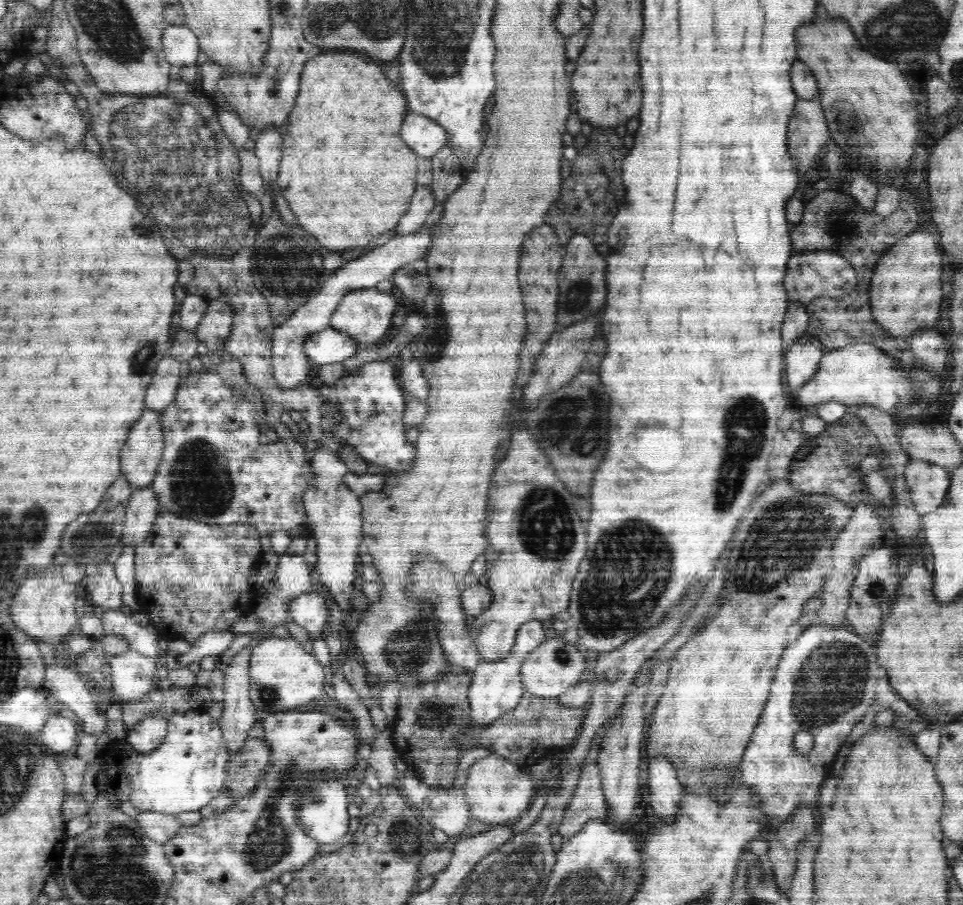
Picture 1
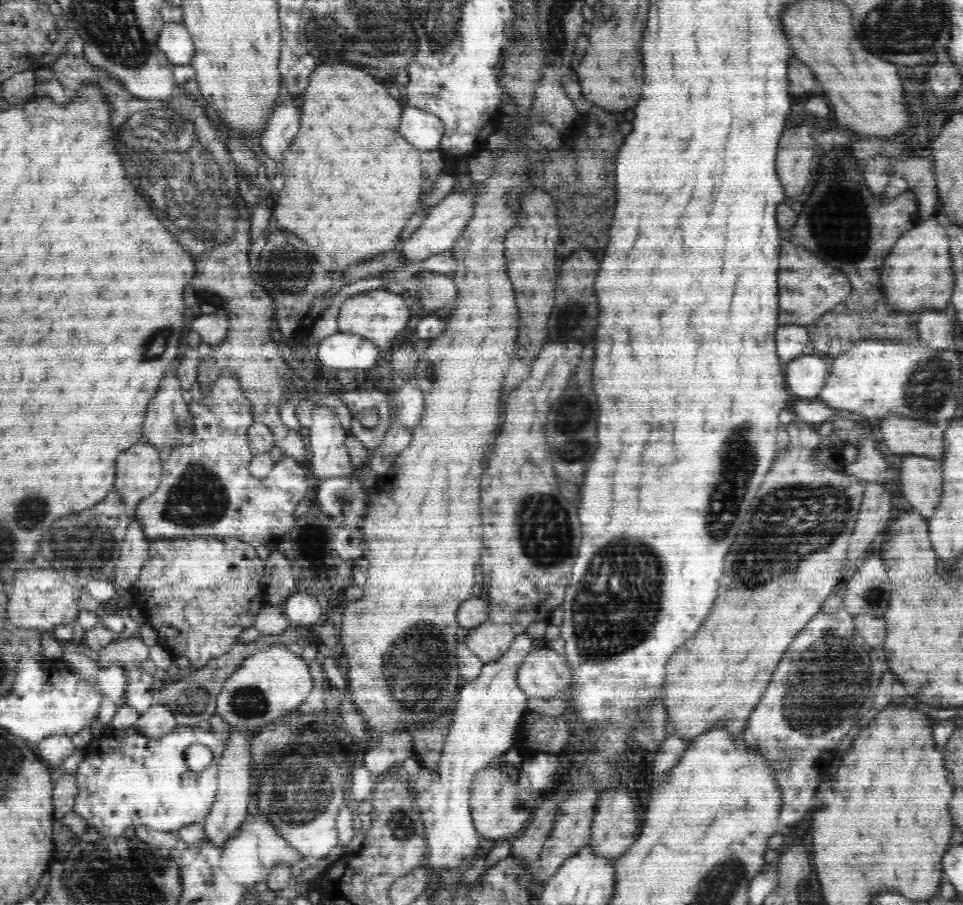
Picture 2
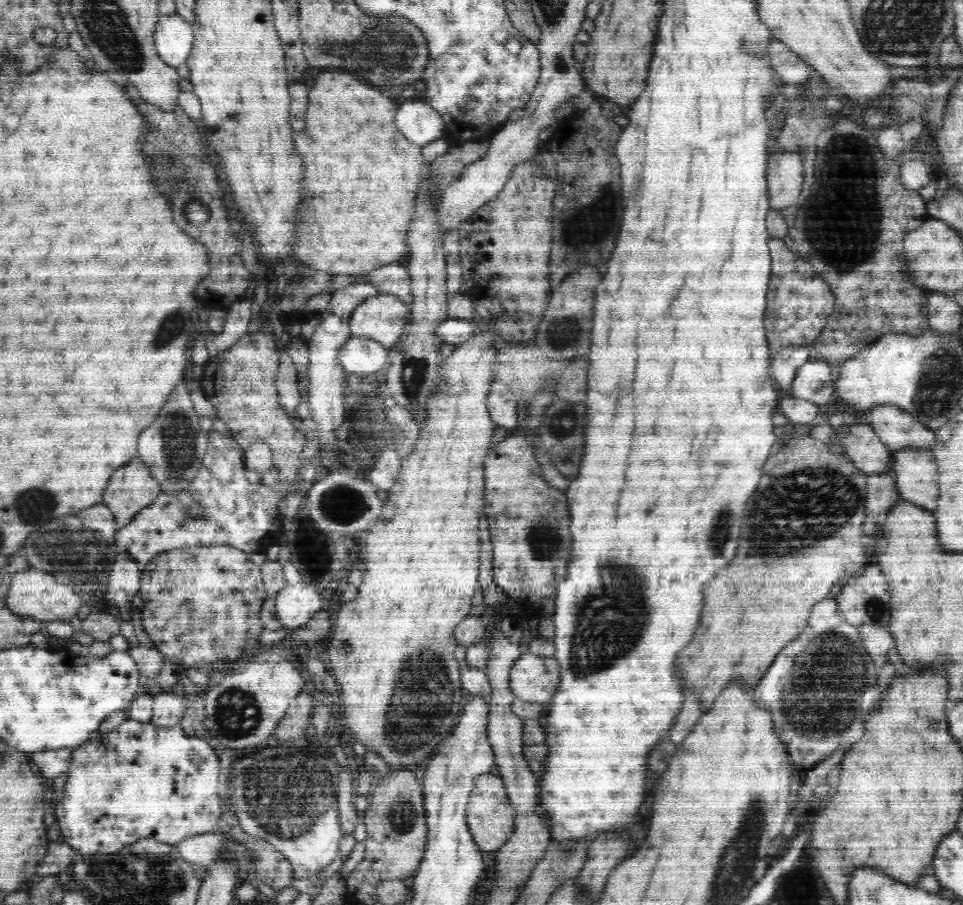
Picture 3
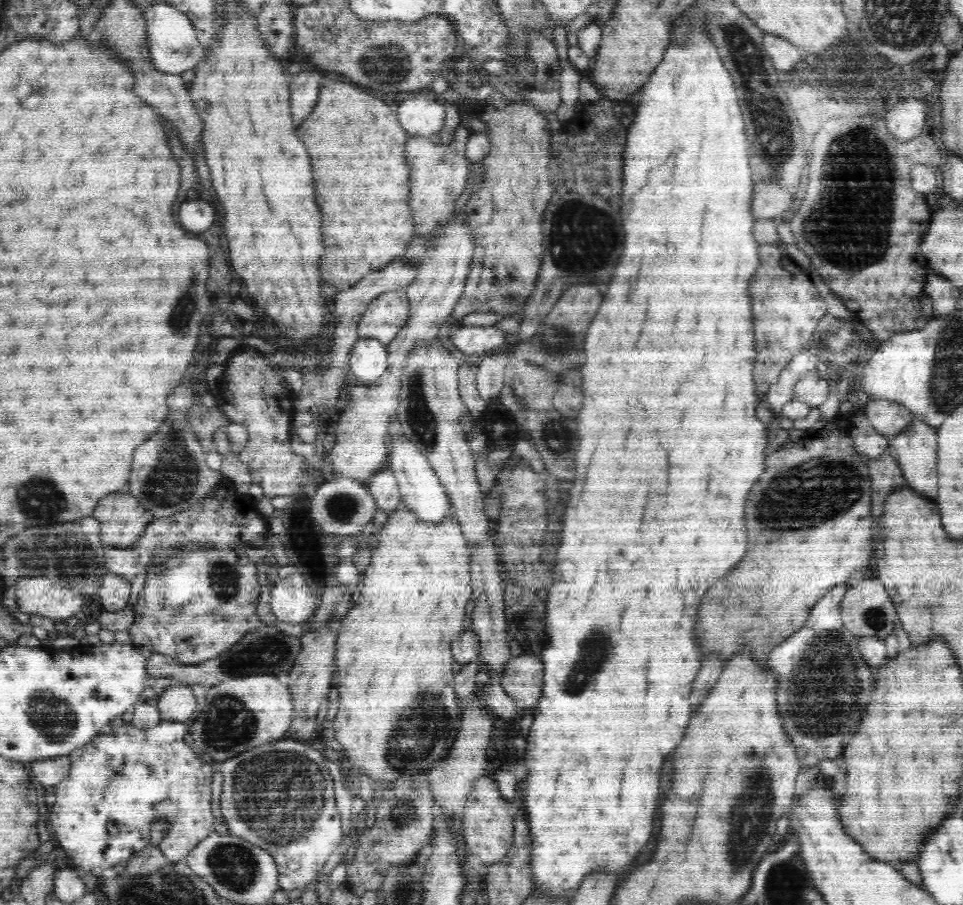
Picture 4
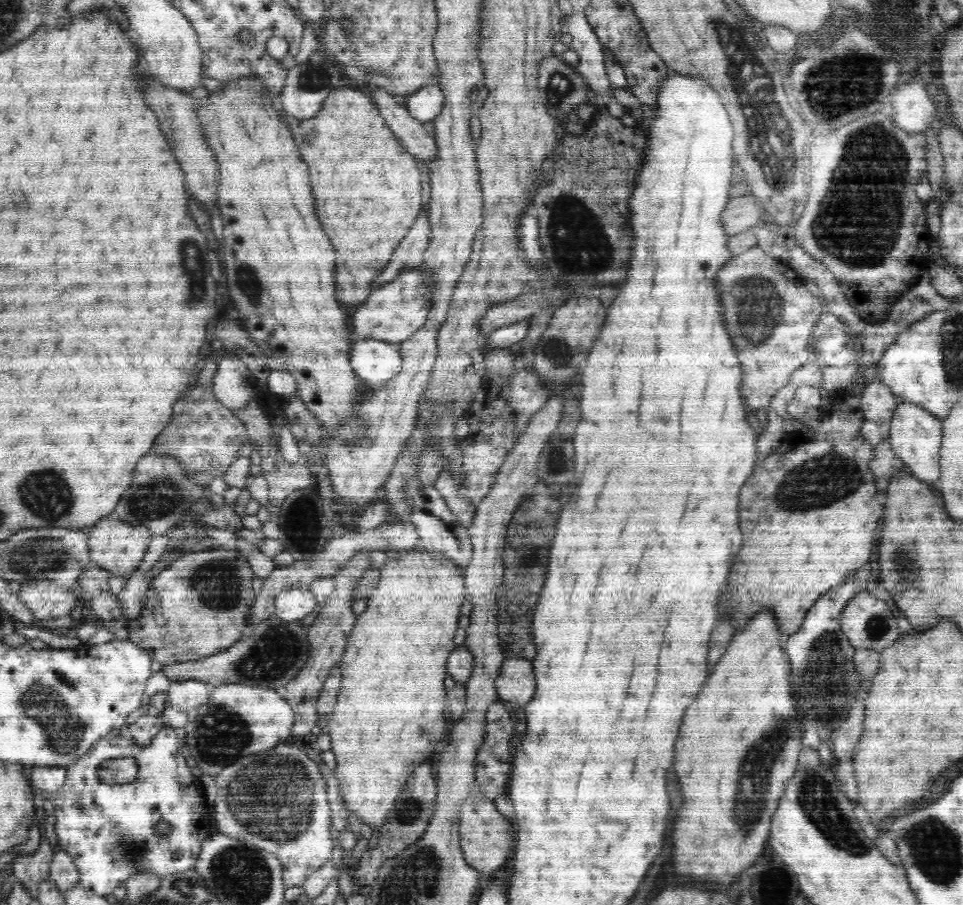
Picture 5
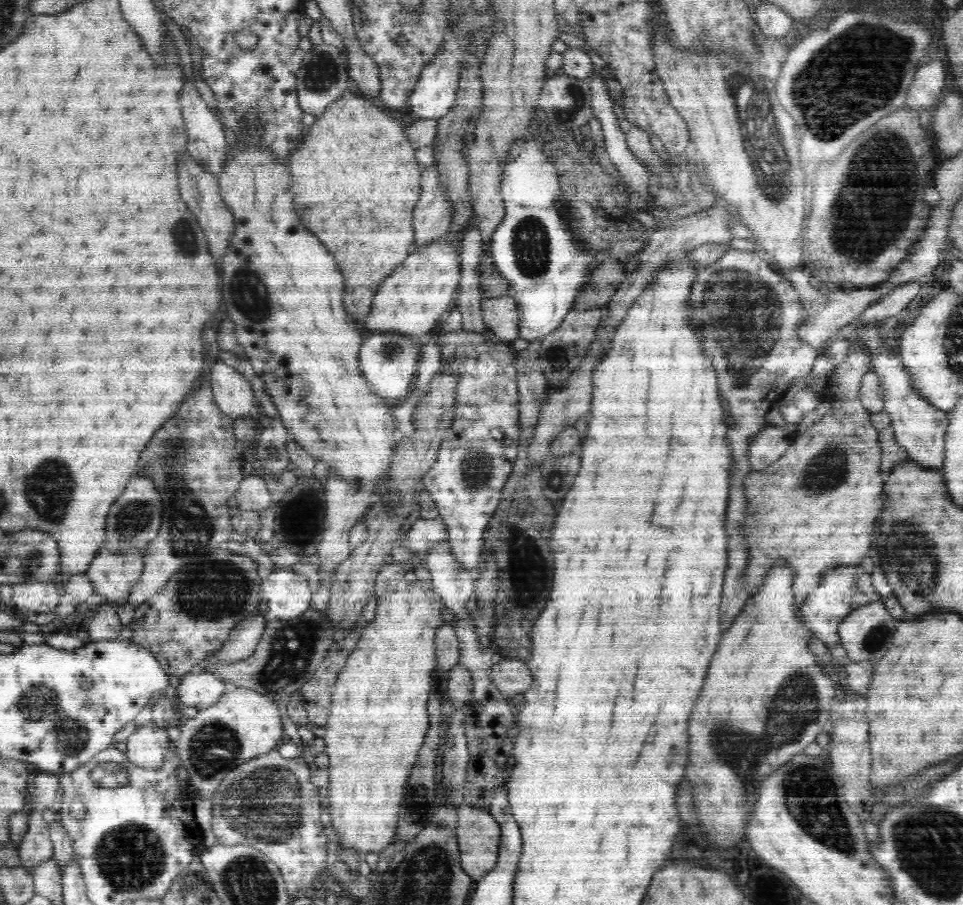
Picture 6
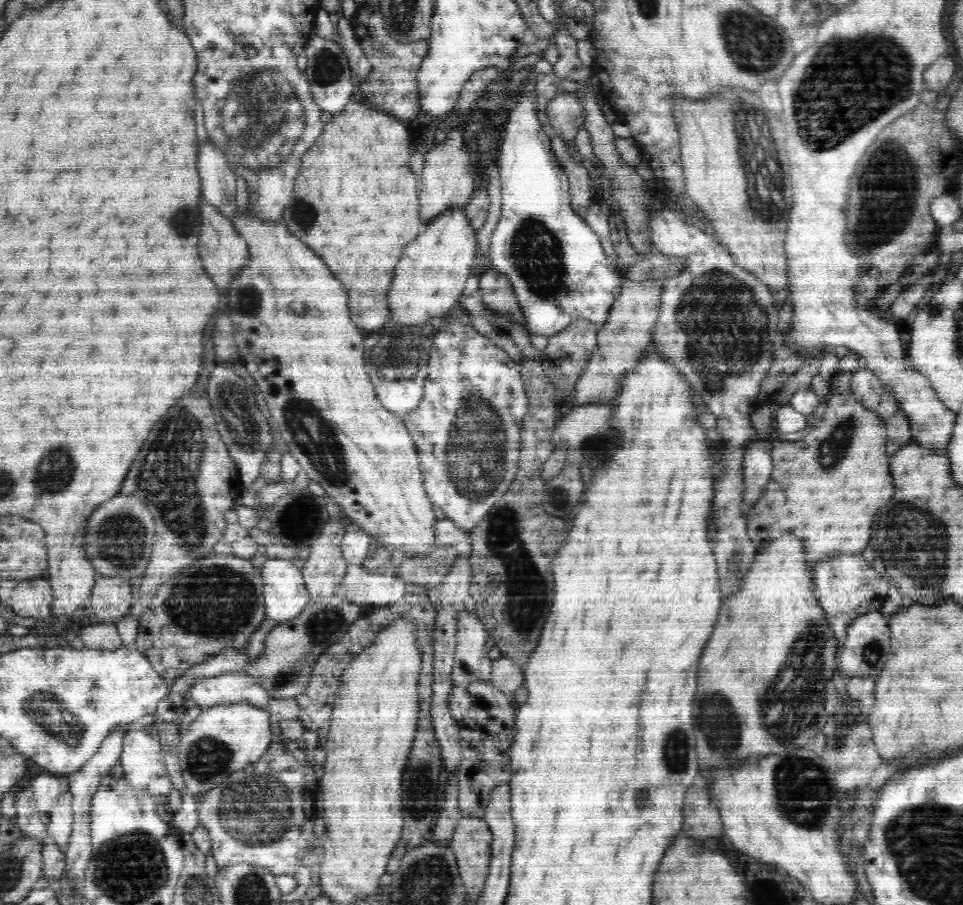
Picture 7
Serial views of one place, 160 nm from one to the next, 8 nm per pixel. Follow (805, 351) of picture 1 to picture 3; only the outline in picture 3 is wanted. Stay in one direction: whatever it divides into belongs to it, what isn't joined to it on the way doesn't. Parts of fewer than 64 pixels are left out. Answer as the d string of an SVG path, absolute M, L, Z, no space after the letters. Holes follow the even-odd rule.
M822 358L812 359L802 364L796 374L788 396L802 398L818 406L833 401L835 382L832 381L830 363Z

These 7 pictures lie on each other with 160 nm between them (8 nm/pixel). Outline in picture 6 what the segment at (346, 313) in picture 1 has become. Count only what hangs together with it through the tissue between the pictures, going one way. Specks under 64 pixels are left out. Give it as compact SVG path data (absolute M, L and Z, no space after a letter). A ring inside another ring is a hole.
M445 236L412 250L412 254L387 276L381 283L380 290L373 297L369 309L366 329L378 332L396 330L396 334L408 335L416 346L421 345L419 337L432 333L437 322L448 314L454 305L460 286L460 244L451 246Z

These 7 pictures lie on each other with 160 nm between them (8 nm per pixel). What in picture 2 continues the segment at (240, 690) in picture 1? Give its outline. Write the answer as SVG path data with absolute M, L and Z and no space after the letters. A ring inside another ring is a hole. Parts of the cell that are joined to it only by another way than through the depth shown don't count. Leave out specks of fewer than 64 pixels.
M230 726L231 735L227 738L225 750L220 759L218 772L218 794L212 810L206 815L204 830L209 841L216 846L222 846L230 840L232 834L240 828L246 818L248 807L253 800L254 778L250 778L250 762L252 762L250 734L236 730Z

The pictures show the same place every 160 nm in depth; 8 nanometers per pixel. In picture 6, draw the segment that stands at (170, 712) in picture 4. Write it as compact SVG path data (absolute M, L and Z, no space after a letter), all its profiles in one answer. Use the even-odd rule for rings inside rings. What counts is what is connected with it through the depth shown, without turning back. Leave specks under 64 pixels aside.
M190 672L182 677L177 686L176 696L185 706L208 708L216 704L221 694L229 688L233 688L232 684L222 681L212 672Z

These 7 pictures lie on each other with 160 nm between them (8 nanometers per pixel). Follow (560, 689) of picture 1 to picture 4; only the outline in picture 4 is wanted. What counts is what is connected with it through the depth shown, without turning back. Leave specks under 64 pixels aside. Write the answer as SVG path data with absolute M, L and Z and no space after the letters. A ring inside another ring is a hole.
M518 655L508 660L498 683L523 707L534 707L543 695L544 662L541 657Z

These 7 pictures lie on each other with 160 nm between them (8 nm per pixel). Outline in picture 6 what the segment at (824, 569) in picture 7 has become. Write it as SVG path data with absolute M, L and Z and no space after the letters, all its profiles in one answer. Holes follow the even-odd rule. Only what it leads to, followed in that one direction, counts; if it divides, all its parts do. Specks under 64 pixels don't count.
M856 566L856 568L838 568L826 572L824 580L806 598L804 608L800 608L800 616L804 618L805 630L812 632L812 640L820 640L828 646L828 648L824 648L824 656L816 656L816 660L826 670L826 674L830 676L828 679L832 679L832 683L836 684L834 702L843 697L840 694L846 685L845 665L849 663L848 653L840 640L839 626L842 624L844 616L851 613L853 609L857 609L870 601L880 600L880 594L874 589L870 574L863 567Z

